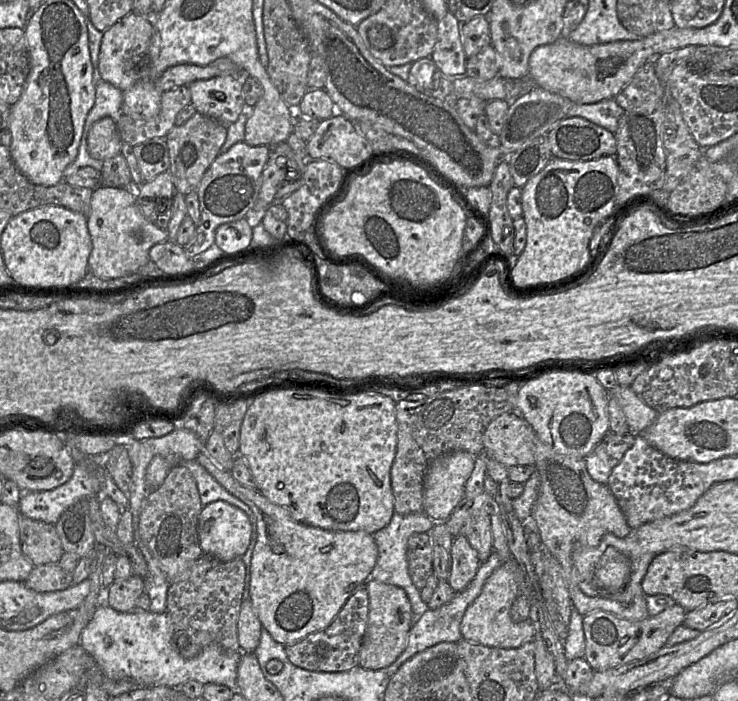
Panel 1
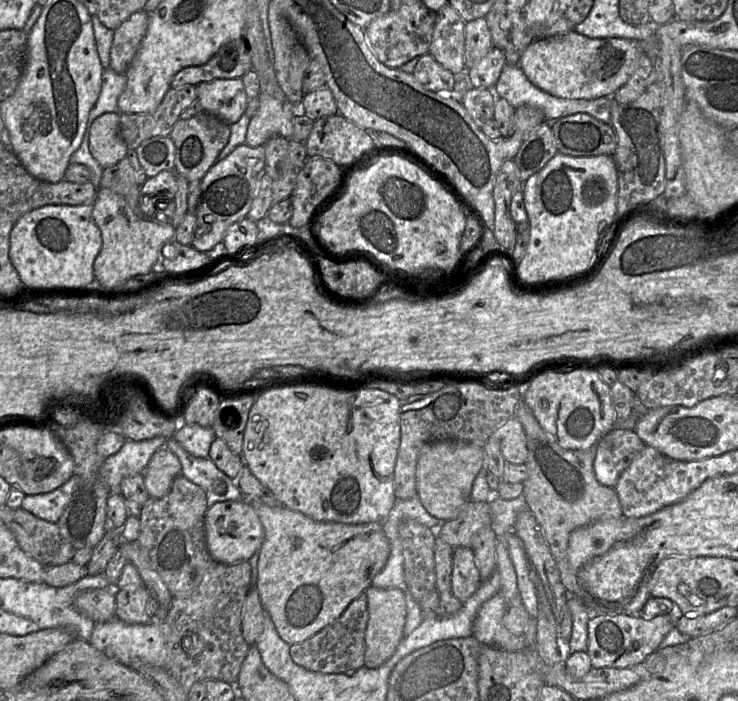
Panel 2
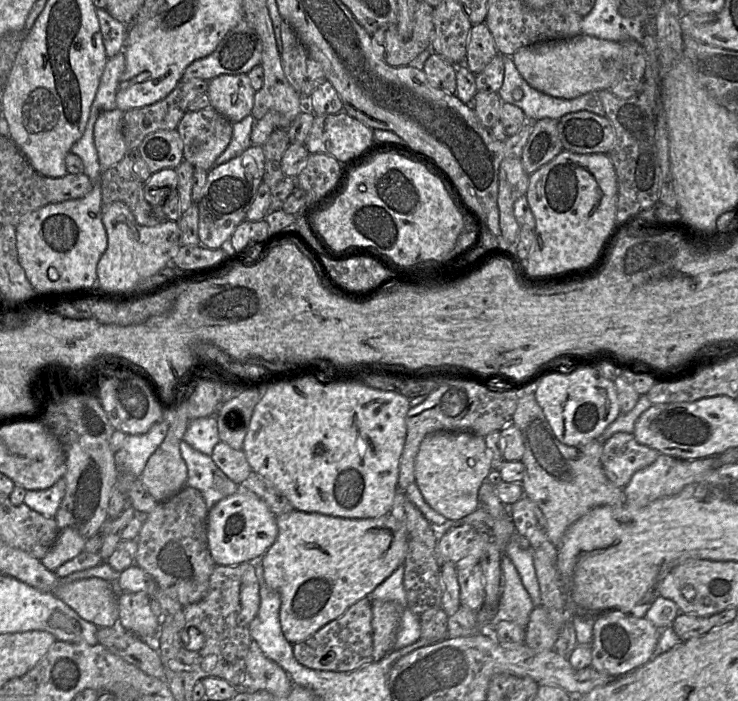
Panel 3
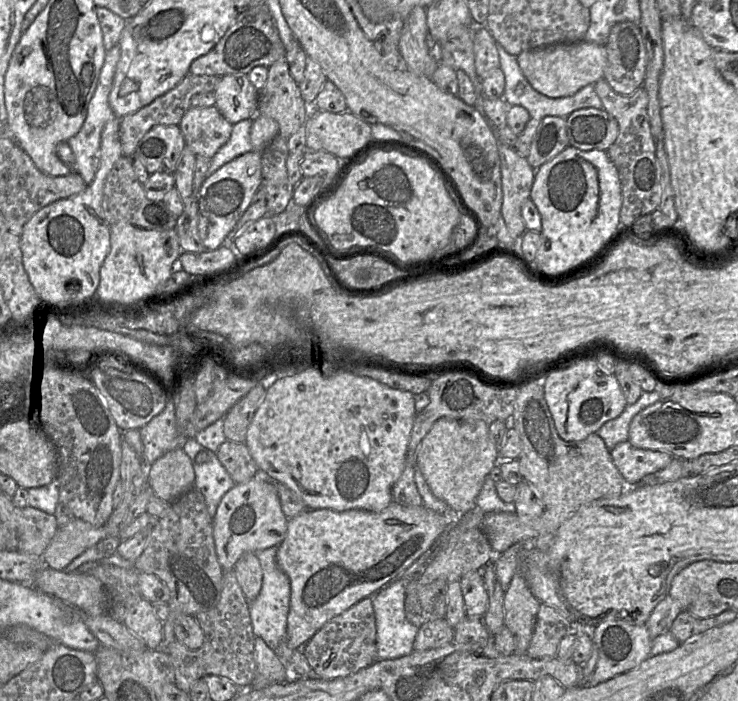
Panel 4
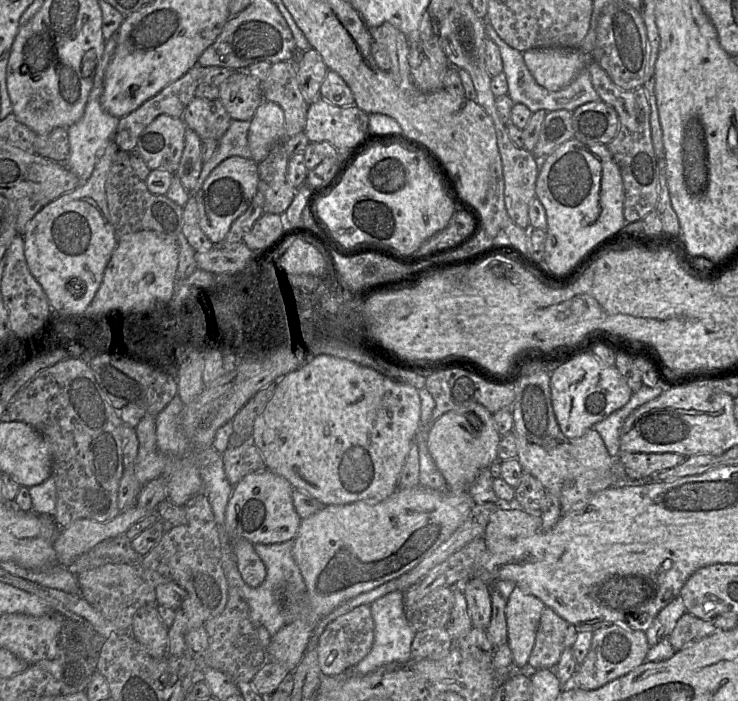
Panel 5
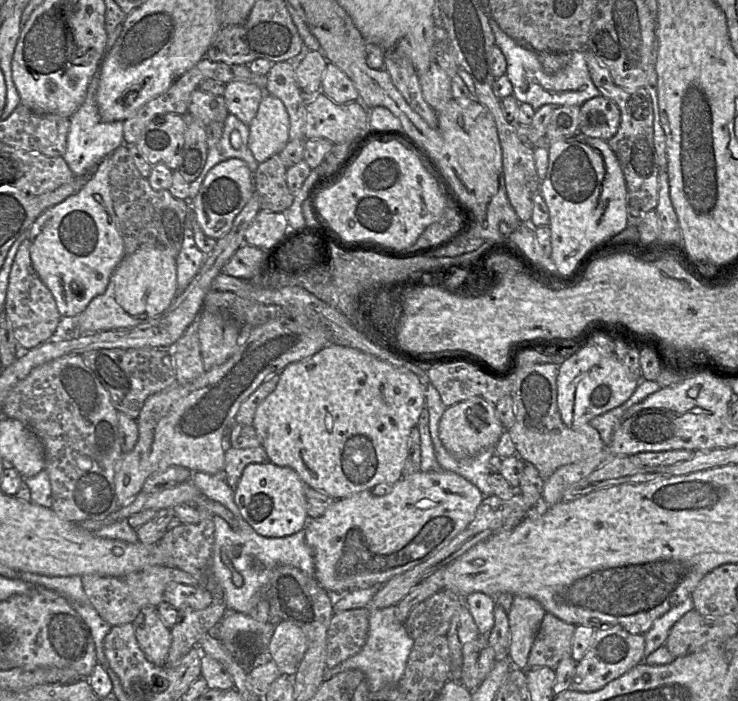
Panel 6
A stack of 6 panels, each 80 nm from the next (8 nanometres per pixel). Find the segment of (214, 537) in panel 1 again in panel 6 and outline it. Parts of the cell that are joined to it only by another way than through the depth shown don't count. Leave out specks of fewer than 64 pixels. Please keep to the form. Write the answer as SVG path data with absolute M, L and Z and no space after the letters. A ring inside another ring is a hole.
M272 462L249 464L234 488L234 500L243 519L261 536L285 537L305 528L309 521L306 510L305 489L307 486L295 470L289 467L280 467Z

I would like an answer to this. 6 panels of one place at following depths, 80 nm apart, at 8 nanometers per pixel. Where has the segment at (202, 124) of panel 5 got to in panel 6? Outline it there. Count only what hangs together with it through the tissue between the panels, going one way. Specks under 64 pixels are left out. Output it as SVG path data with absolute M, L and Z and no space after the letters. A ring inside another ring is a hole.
M200 88L192 92L188 112L205 126L212 122L224 123L229 114L223 96L210 94Z

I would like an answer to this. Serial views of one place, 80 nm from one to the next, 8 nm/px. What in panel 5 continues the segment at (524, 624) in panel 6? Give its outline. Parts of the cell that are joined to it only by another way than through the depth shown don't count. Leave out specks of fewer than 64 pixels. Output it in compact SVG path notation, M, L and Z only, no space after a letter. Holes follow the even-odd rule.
M518 586L514 587L506 600L507 643L516 669L529 669L529 656L535 643L541 613L545 607L539 598Z

